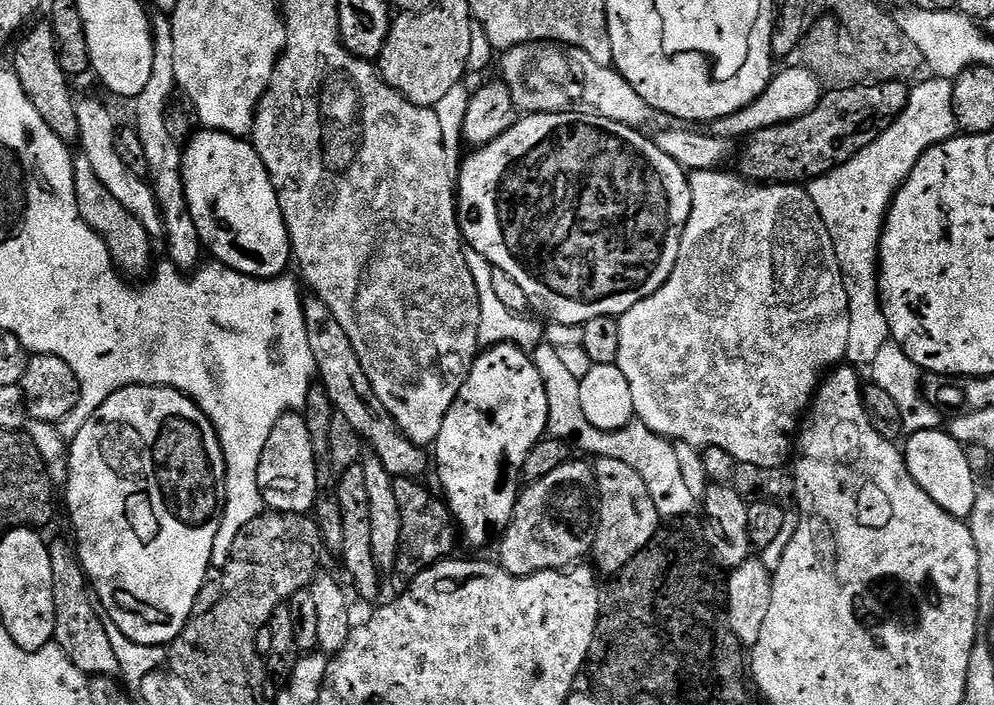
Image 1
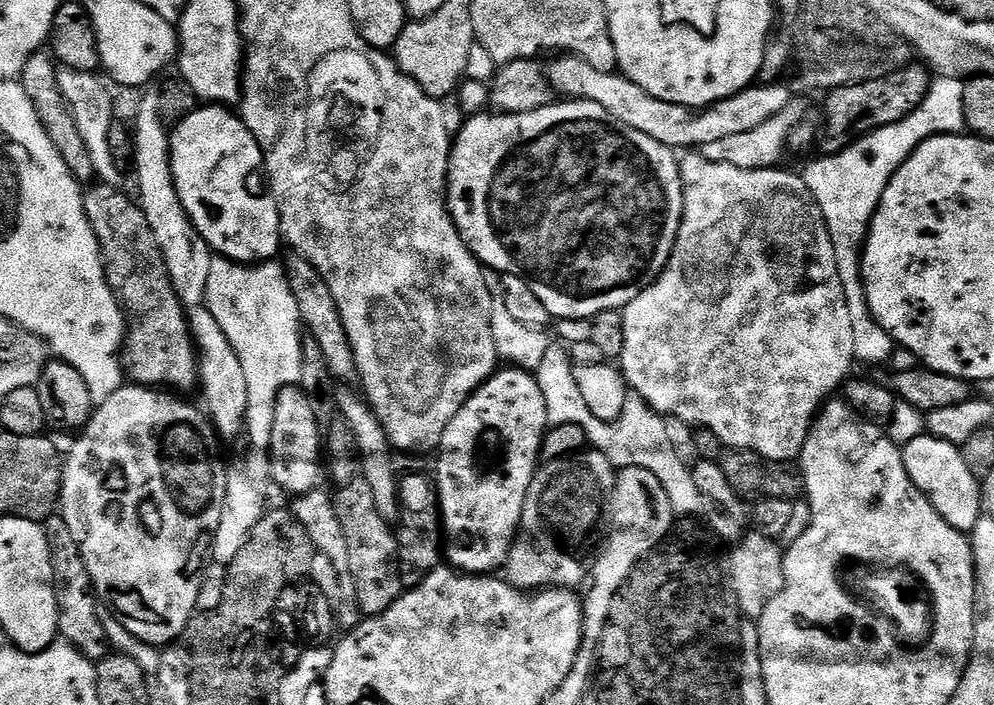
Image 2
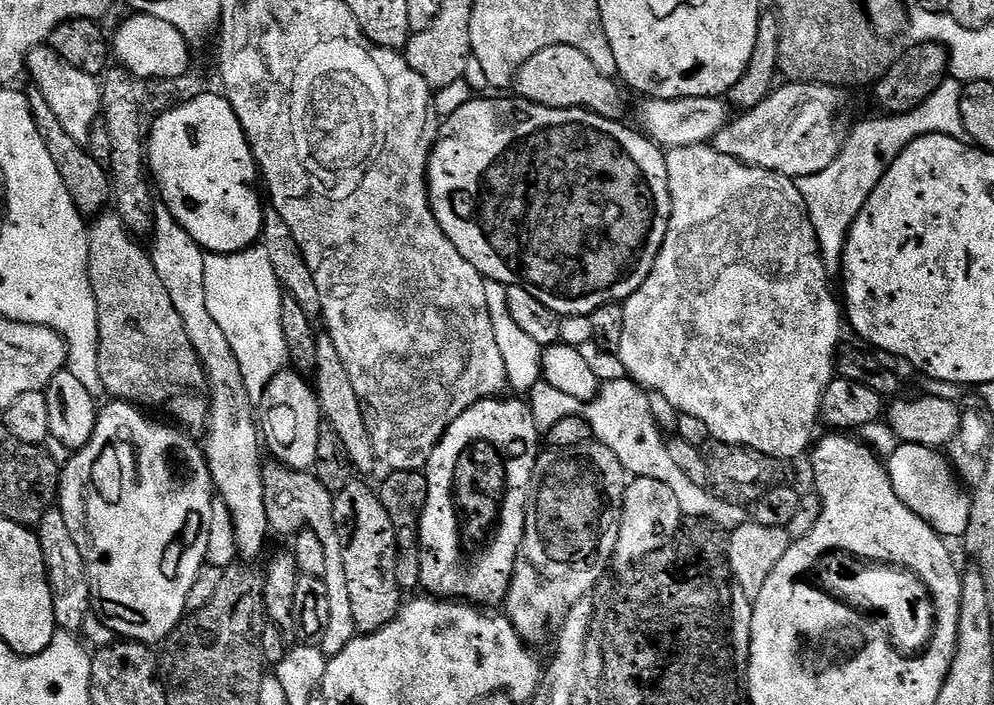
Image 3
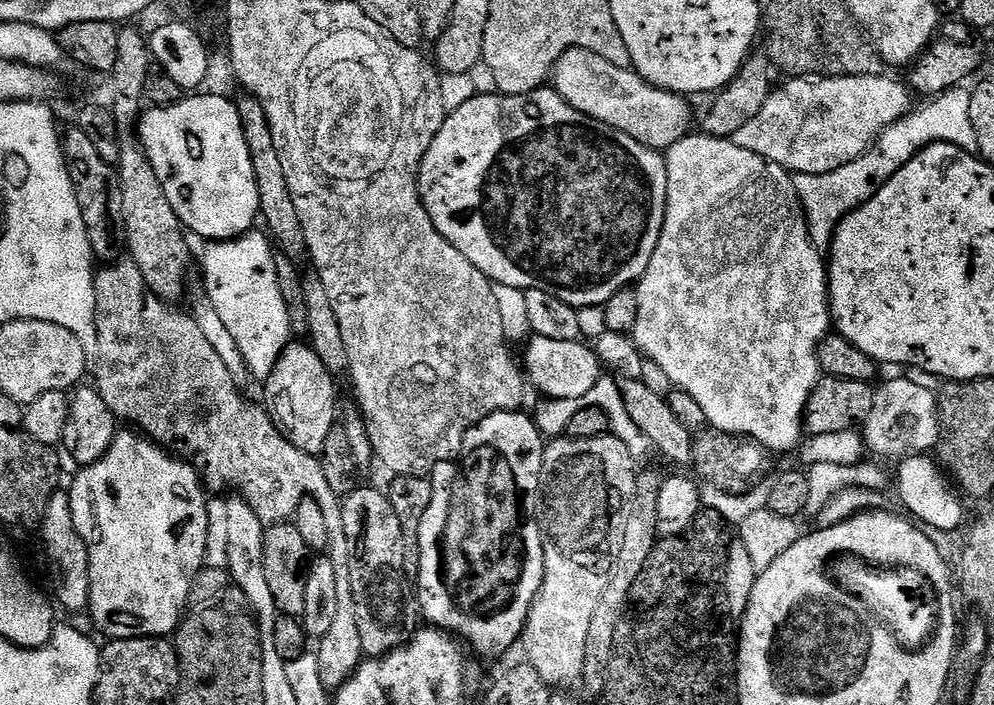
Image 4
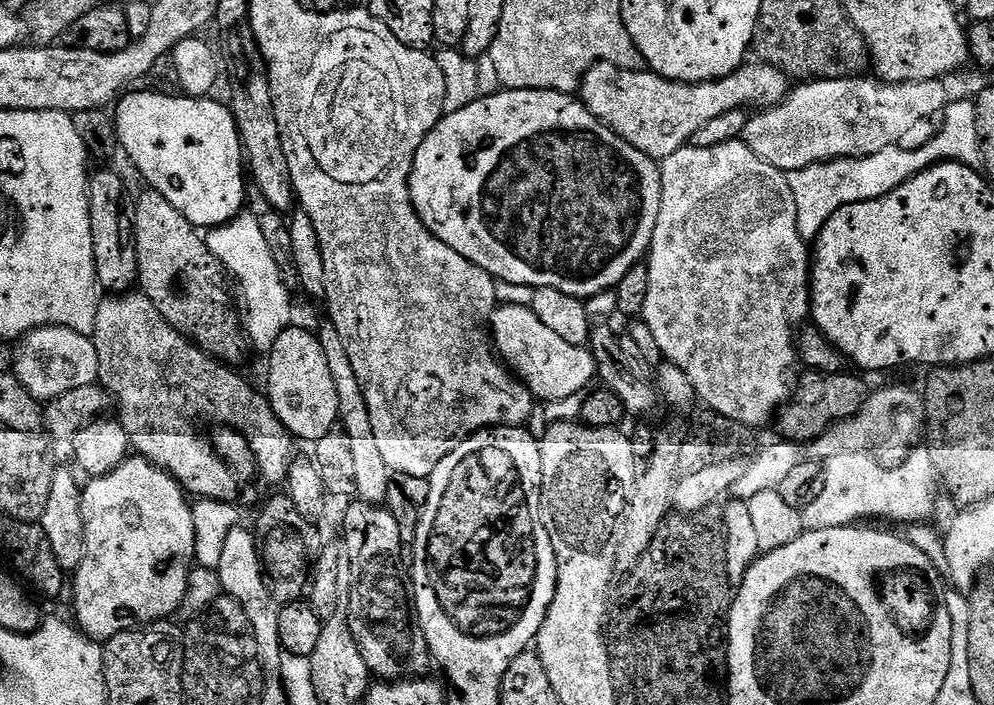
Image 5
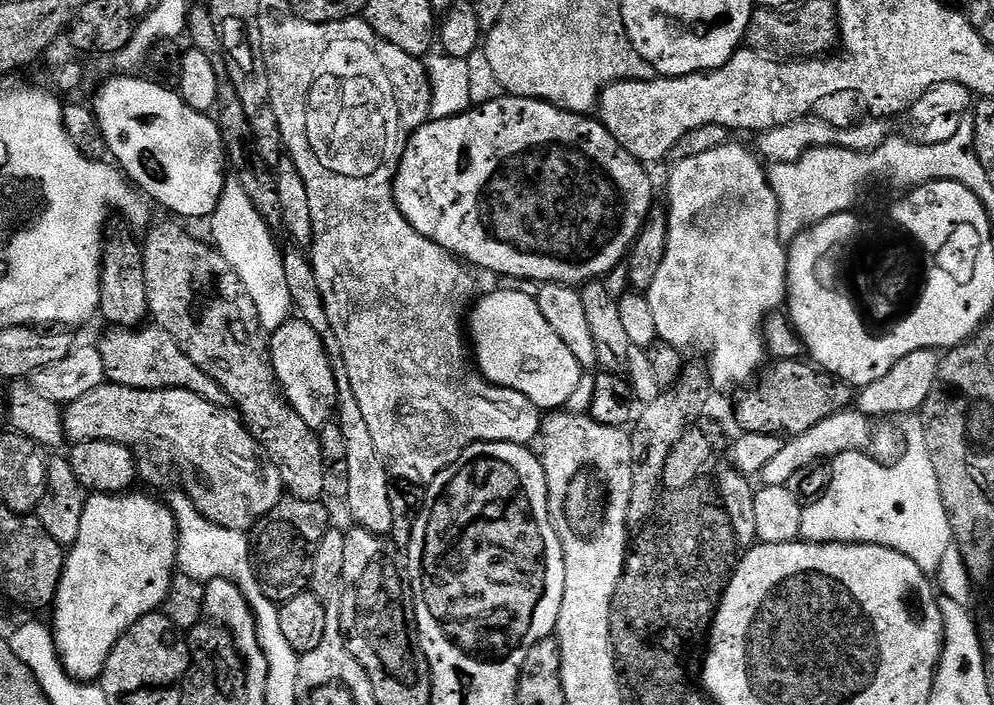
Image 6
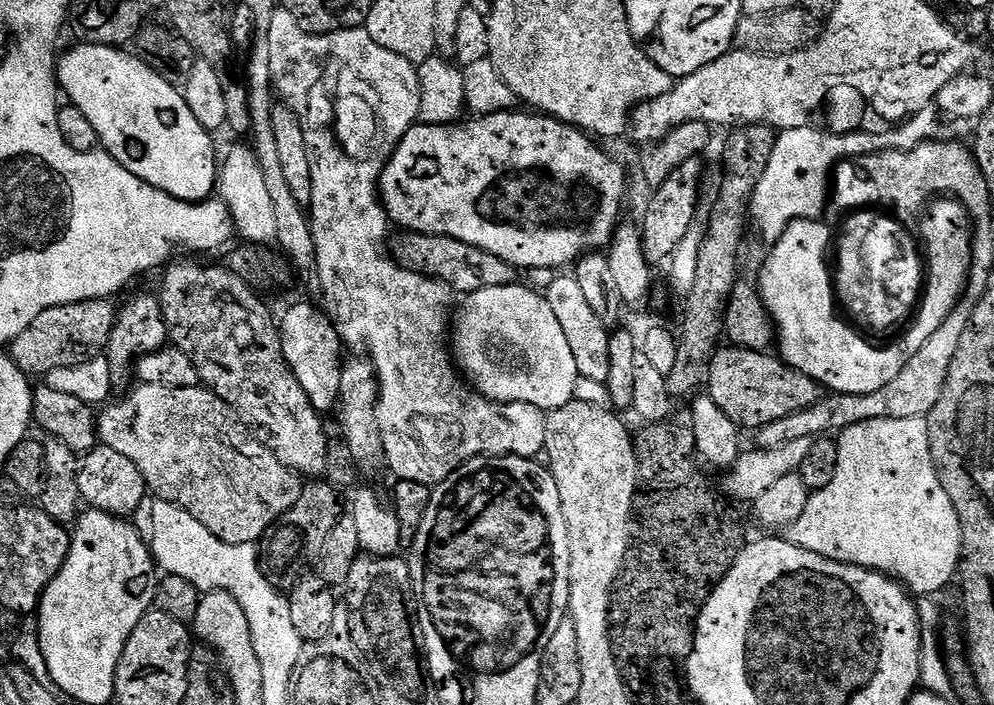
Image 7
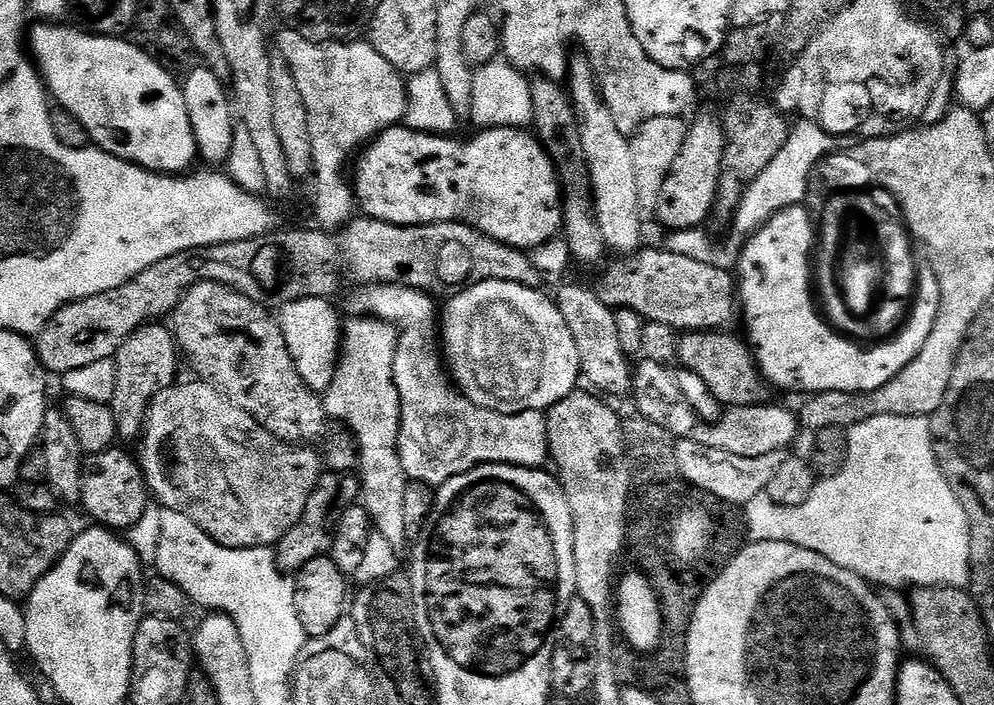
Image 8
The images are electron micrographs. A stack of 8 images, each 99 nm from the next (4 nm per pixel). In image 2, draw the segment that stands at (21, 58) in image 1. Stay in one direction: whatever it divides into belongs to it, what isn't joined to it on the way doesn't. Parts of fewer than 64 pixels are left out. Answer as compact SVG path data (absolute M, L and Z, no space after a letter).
M47 51L35 52L30 62L26 62L18 82L26 90L26 98L34 102L34 114L38 114L38 122L42 122L42 130L50 134L50 142L54 142L54 150L62 154L62 162L70 166L70 170L81 185L91 185L97 179L94 162L90 158L90 150L86 150L82 133L78 131L78 122L74 122L74 114L70 106L66 98L62 98L62 90L58 86L57 61Z

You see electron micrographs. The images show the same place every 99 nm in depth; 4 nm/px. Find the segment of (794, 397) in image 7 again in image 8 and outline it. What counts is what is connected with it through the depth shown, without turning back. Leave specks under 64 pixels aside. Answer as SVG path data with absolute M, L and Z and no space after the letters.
M685 332L676 342L676 360L679 367L694 370L706 386L710 386L710 394L725 409L745 408L765 403L769 399L769 385L760 374L756 360L749 345L736 334L722 332Z

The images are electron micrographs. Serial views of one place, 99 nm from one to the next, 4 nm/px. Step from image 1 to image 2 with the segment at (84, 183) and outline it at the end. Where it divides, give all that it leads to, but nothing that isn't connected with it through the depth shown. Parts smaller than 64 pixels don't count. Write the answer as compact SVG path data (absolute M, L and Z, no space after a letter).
M96 182L84 192L86 218L100 243L100 258L104 262L108 285L116 293L126 317L126 335L120 363L124 365L125 377L133 385L188 394L184 392L190 391L192 387L195 389L198 384L198 353L188 326L188 317L176 297L170 274L166 270L166 262L162 258L162 250L158 250L158 242L154 242L154 234L150 230L150 222L146 222L146 214L142 214L139 203L133 197L131 200L126 193L119 192L120 190L110 184Z

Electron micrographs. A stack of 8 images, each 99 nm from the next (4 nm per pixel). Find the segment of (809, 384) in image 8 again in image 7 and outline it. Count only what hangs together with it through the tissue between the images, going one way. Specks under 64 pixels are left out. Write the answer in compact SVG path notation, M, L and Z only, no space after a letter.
M937 198L928 205L923 220L924 236L928 239L928 252L926 248L926 287L922 292L922 303L914 316L916 325L897 344L892 344L889 348L875 348L874 345L867 344L863 340L865 337L838 311L838 301L834 295L834 276L830 271L829 261L828 264L824 261L824 251L827 248L829 251L834 244L833 229L823 219L795 220L790 222L790 226L786 226L782 238L778 238L771 245L772 253L769 254L768 261L760 272L760 284L758 283L760 296L776 326L778 348L780 344L778 355L785 364L814 378L821 389L842 396L874 394L882 390L882 386L890 386L890 382L894 382L894 378L902 374L902 366L906 366L906 362L914 353L922 350L930 334L934 334L934 330L938 330L942 322L946 322L946 318L956 309L957 304L961 303L966 292L968 274L972 270L974 228L964 205L951 198Z

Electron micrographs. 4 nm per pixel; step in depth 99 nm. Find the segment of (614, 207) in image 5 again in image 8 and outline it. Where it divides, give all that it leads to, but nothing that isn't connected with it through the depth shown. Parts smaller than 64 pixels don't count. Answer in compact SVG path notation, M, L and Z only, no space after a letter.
M397 126L387 128L381 136L377 136L371 144L363 149L359 157L356 168L356 180L354 176L354 195L359 207L364 208L363 215L373 220L390 222L391 224L445 224L446 222L456 222L457 224L469 224L470 227L478 229L482 234L486 234L491 240L502 242L511 248L521 250L531 250L540 248L544 244L557 239L561 235L564 226L564 202L562 199L562 189L560 187L560 176L556 173L556 165L548 157L548 151L543 144L536 139L531 131L522 128L490 128L480 130L475 133L477 136L473 140L452 140L451 135L431 136L429 132L416 132L407 126Z

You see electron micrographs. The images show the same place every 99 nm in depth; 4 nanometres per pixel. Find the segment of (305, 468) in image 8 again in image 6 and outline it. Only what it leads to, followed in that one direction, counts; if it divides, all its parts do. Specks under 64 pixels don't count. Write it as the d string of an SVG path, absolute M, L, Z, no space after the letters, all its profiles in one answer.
M105 382L90 390L90 394L82 394L82 398L67 405L63 413L64 434L72 442L105 440L129 446L161 444L162 447L169 448L178 476L180 472L180 480L184 483L181 484L183 491L187 492L196 509L207 520L223 528L243 533L255 529L258 521L270 514L270 510L274 510L274 506L278 506L278 502L286 495L278 466L274 466L274 462L268 457L268 451L254 439L243 419L231 407L210 402L185 388L142 390Z

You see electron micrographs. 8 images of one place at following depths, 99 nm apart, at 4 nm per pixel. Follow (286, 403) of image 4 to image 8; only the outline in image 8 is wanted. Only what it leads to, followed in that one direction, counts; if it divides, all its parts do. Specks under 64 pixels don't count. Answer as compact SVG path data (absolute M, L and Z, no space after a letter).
M302 298L283 305L278 312L278 323L286 338L286 350L290 350L290 358L294 358L298 374L302 374L302 382L306 382L306 386L317 394L327 392L330 382L334 382L342 351L342 319L332 303L328 298Z

